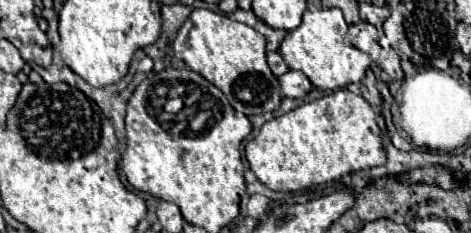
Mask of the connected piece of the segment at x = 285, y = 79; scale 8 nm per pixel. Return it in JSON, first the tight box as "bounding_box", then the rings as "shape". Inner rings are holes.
{"bounding_box":[279,71,311,97],"shape":[[[287,71],[279,77],[281,91],[285,97],[305,97],[311,91],[311,81],[301,71]]]}

